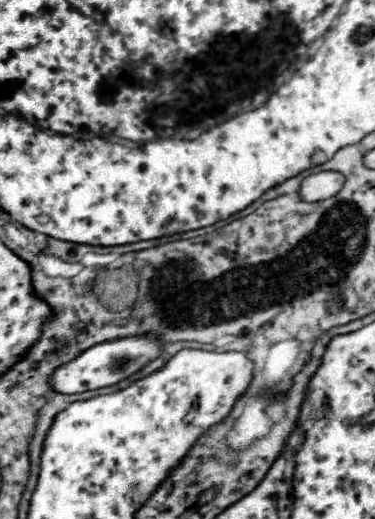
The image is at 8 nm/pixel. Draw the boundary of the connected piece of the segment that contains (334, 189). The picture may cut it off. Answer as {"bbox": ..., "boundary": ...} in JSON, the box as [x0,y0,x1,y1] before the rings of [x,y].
{"bbox":[299,171,345,201],"boundary":[[[321,171],[315,175],[309,175],[301,181],[299,197],[303,201],[323,201],[333,195],[337,195],[343,187],[345,177],[337,171]]]}

